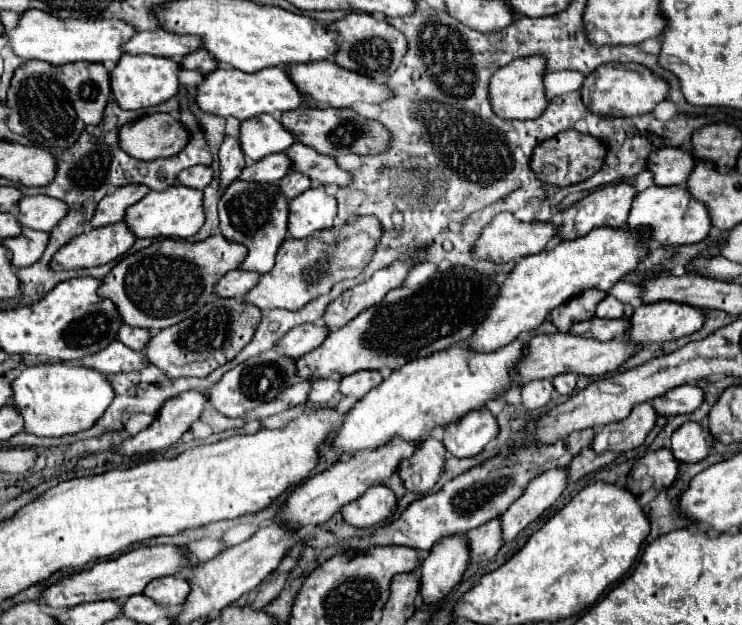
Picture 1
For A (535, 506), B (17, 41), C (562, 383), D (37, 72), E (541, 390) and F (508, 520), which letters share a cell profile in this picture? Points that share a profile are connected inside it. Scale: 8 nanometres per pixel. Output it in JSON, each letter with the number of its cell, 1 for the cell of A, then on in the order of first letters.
{"A":1,"B":2,"C":3,"D":4,"E":5,"F":1}

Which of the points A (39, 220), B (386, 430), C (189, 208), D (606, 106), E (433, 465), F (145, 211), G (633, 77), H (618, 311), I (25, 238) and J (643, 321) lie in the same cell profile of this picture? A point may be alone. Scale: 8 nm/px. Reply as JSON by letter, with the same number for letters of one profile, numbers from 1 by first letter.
{"A":1,"B":2,"C":3,"D":4,"E":5,"F":3,"G":4,"H":6,"I":7,"J":8}

